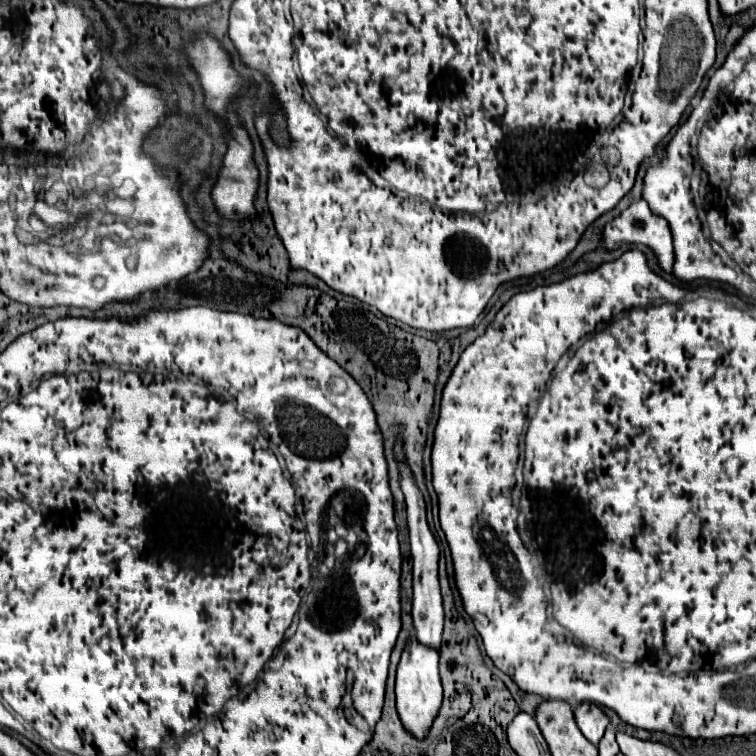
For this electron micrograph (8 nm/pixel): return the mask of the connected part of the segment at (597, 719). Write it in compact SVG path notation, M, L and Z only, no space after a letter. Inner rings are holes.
M582 702L582 704L578 704L576 710L574 710L574 718L576 718L576 724L578 724L580 732L592 744L598 744L600 738L604 736L606 728L610 726L610 718L594 702Z

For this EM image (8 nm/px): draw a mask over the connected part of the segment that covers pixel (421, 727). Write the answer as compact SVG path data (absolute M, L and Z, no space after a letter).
M412 636L406 642L406 648L400 656L398 676L396 676L396 708L400 720L414 736L424 738L432 720L436 718L436 712L440 710L440 700L442 700L442 684L438 676L438 652L434 648L420 644L418 638Z

